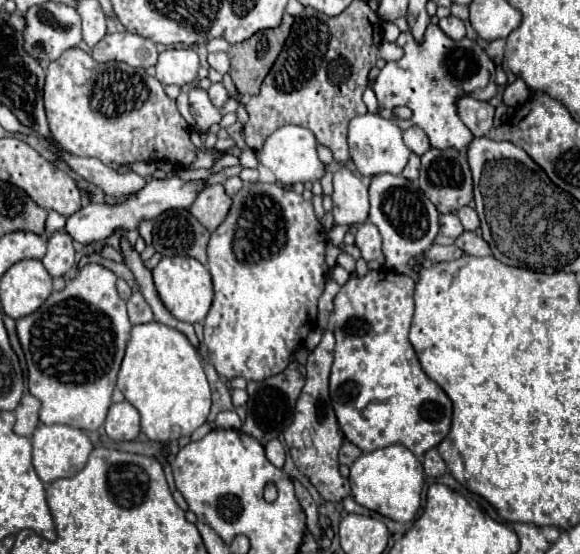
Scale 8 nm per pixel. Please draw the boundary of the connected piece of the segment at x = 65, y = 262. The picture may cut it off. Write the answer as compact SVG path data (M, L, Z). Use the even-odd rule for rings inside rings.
M57 231L47 239L47 253L41 259L51 277L63 277L75 267L73 239L65 231Z

